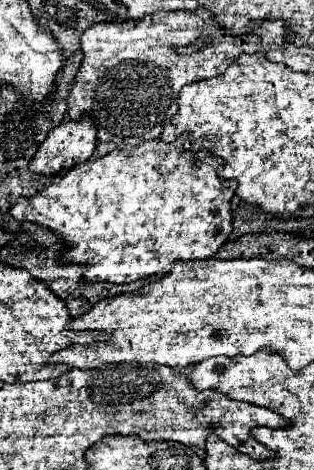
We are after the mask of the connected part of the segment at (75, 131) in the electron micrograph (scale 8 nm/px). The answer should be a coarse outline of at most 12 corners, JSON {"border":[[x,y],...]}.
{"border":[[90,118],[62,122],[42,142],[30,170],[56,176],[96,148]]}

